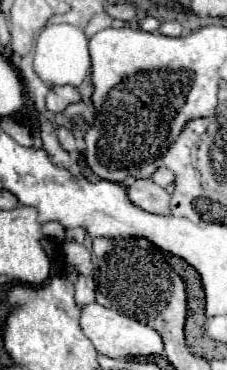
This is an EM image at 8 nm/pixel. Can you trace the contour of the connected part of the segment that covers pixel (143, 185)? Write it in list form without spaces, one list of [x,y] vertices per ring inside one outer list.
[[[137,179],[131,185],[131,195],[129,197],[143,211],[157,213],[157,215],[169,215],[171,195],[163,187],[155,185],[151,179]]]

